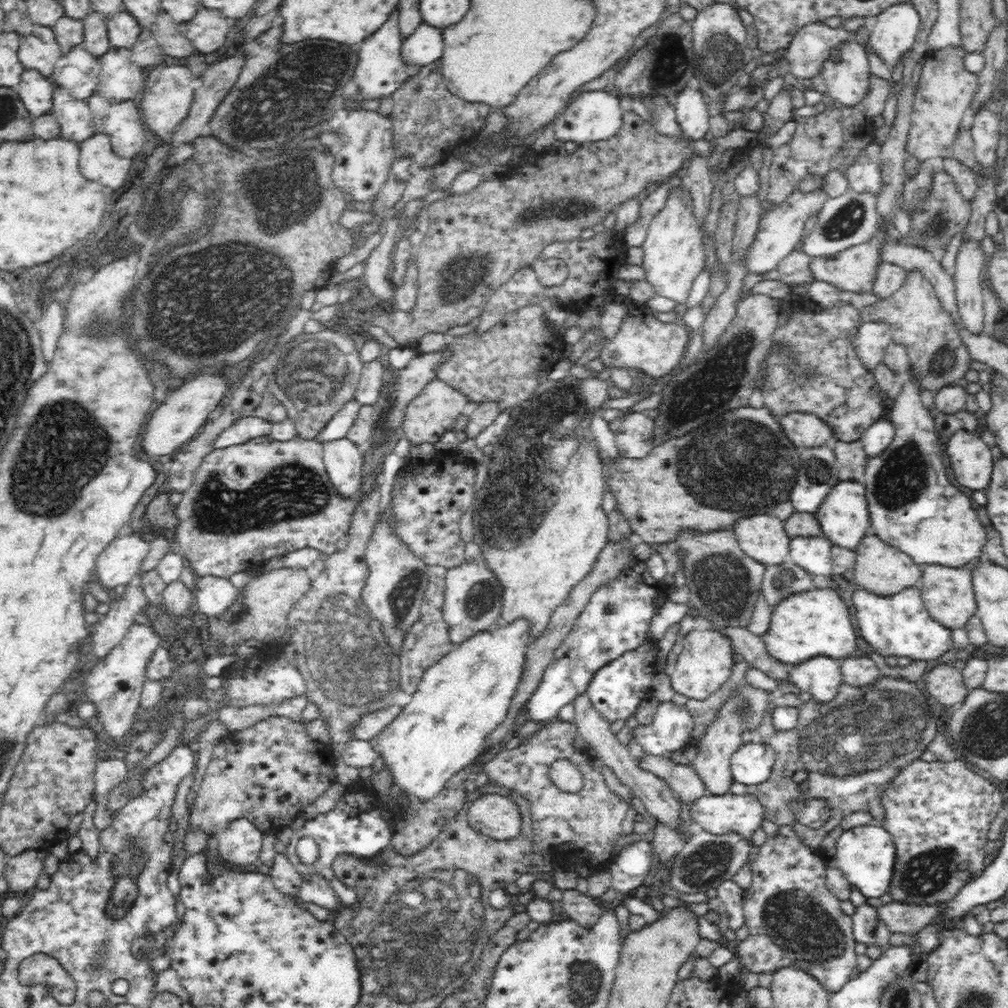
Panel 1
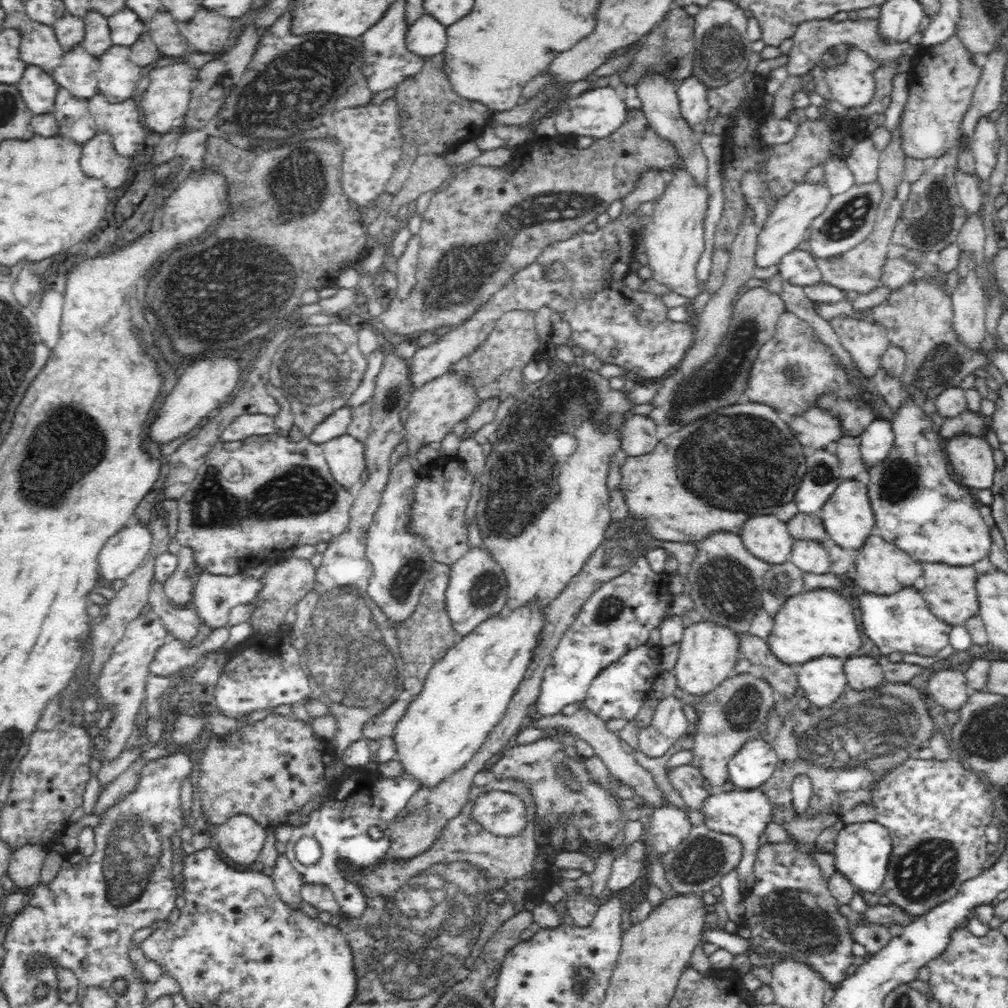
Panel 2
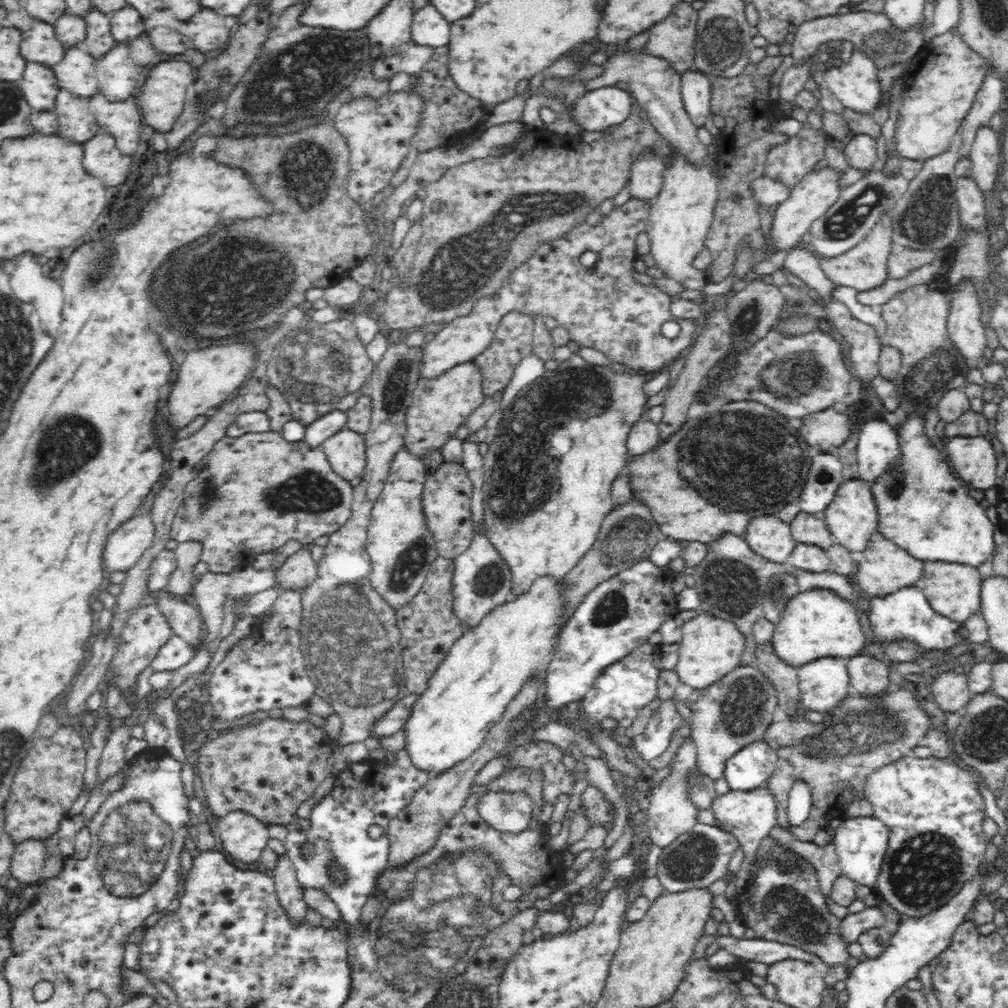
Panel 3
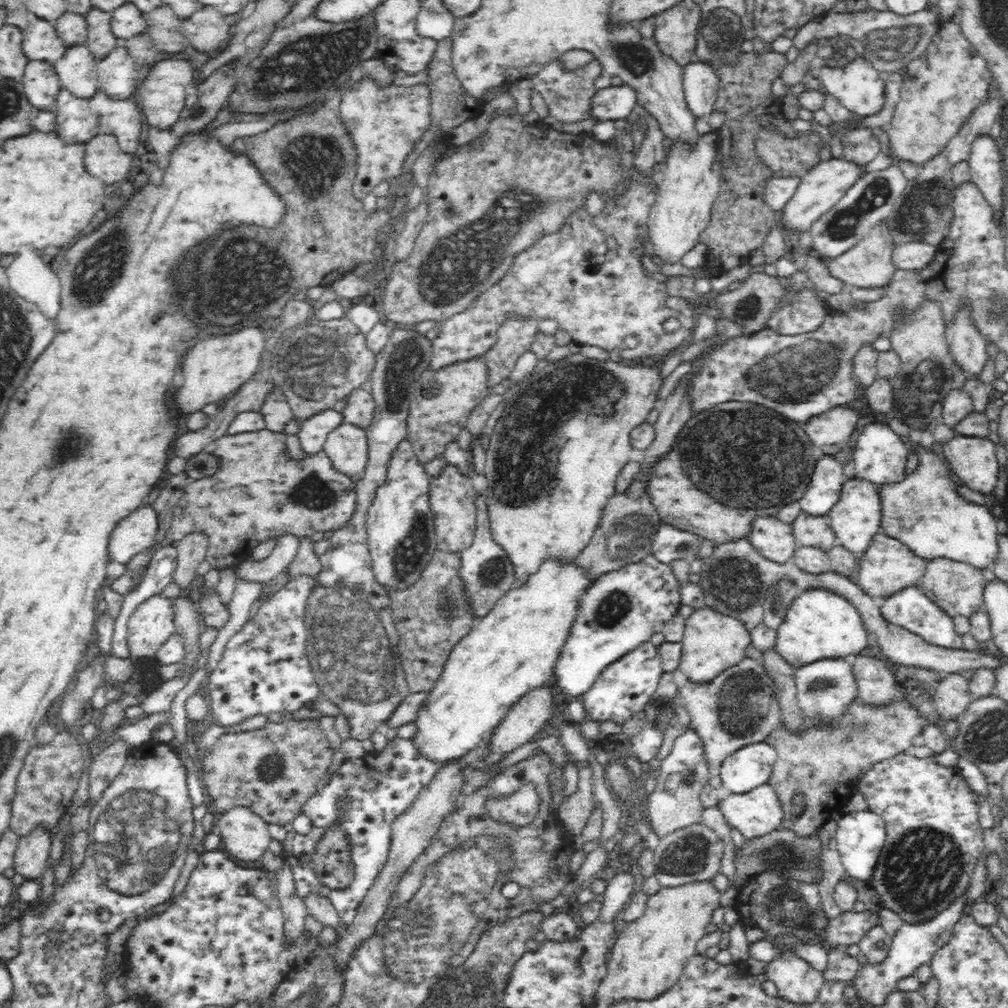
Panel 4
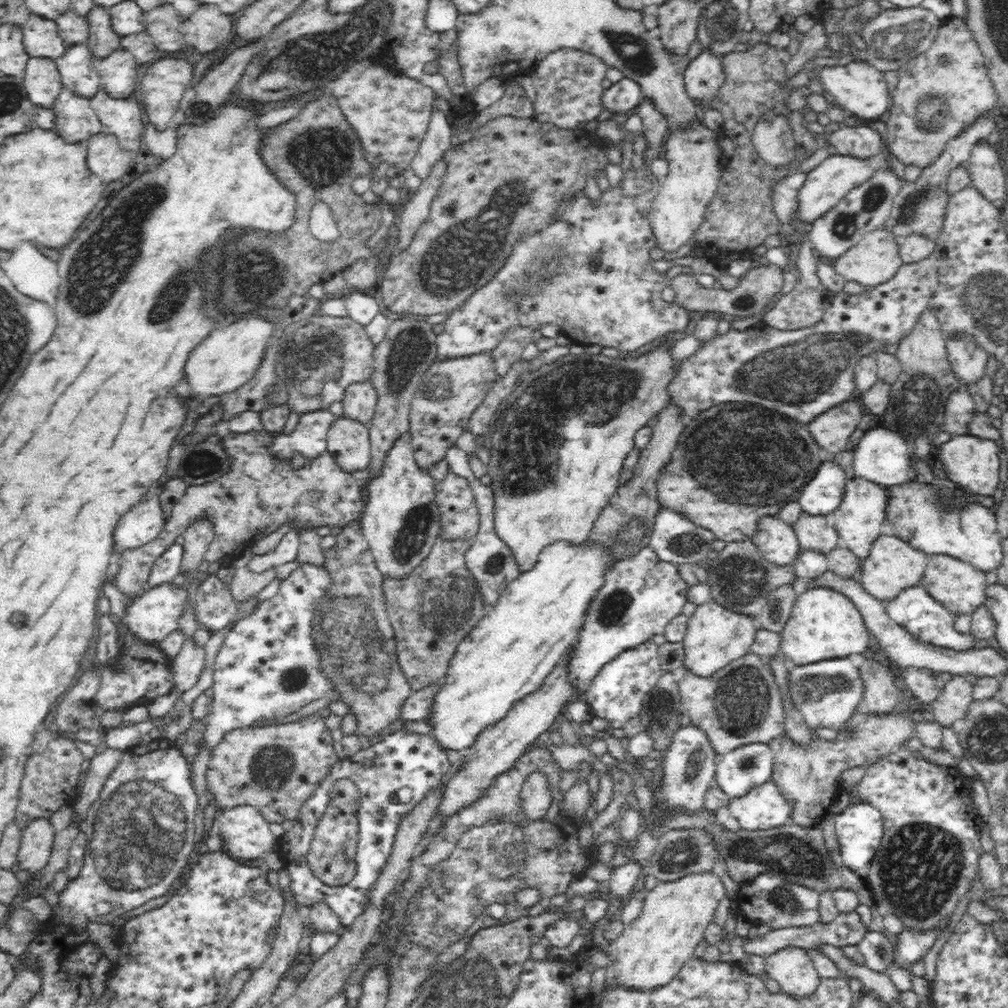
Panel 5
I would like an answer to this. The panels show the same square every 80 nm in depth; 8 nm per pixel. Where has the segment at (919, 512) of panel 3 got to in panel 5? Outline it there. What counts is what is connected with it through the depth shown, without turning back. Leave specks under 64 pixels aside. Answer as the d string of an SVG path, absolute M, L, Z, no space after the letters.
M912 478L902 486L890 487L887 521L895 528L897 536L918 546L918 550L932 554L946 554L963 562L972 564L981 572L997 572L1005 562L1006 555L1002 552L1002 541L998 534L996 516L992 510L974 504L972 508L954 510L954 512L938 512L940 504L938 494L928 488L920 490L918 478Z

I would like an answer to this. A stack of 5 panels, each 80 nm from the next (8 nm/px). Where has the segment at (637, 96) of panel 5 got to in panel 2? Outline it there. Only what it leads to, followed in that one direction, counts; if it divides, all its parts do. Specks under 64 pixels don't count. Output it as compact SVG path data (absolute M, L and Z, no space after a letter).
M607 84L599 85L596 89L584 92L578 97L563 100L558 105L558 112L553 113L558 134L573 136L591 136L599 139L613 133L628 119L631 111L626 102L618 96L615 88Z

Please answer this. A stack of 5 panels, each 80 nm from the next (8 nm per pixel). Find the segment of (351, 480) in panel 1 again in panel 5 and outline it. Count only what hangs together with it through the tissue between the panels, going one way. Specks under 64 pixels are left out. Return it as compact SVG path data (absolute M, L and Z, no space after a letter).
M342 414L330 423L327 450L348 472L362 470L372 458L369 427Z

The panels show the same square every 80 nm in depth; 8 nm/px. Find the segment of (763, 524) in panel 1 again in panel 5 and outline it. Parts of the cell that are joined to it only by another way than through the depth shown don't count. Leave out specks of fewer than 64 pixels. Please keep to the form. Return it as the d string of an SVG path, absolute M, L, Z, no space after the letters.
M765 517L750 540L763 558L775 566L792 566L802 551L793 528L775 517Z

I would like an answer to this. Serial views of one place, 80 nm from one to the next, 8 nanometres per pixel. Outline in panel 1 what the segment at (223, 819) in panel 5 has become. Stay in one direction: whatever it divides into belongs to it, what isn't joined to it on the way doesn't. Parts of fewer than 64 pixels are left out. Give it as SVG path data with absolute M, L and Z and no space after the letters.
M237 818L224 830L214 834L217 852L233 865L258 864L262 844L267 841L265 833L247 818Z

